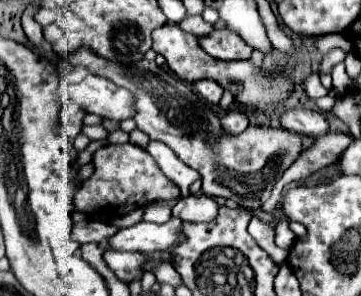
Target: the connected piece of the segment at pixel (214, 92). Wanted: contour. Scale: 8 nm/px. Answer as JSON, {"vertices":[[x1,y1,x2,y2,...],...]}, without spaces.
{"vertices":[[201,80,201,82,195,84,195,88,213,106,217,106,219,100,221,100,221,96,223,96,223,88,217,82,213,82,213,80]]}

